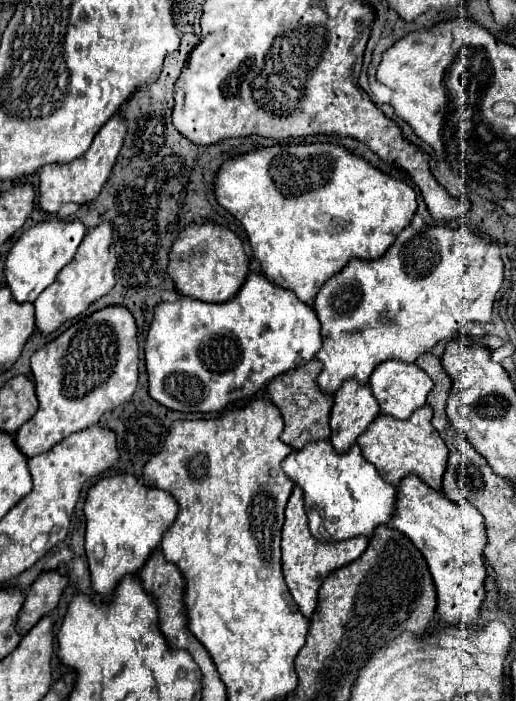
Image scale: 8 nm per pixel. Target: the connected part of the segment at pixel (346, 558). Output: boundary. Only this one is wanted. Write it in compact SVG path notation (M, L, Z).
M299 486L293 488L291 498L287 502L285 508L285 524L283 524L283 532L281 532L281 564L283 564L283 576L285 576L285 584L293 596L293 600L297 602L299 610L303 616L311 618L315 608L317 608L317 598L319 598L319 588L323 584L323 578L333 572L339 566L349 564L351 560L357 560L367 544L369 538L351 538L351 540L341 540L341 542L319 542L311 536L309 526L307 526L307 514L305 514L305 506L303 506L303 490Z

